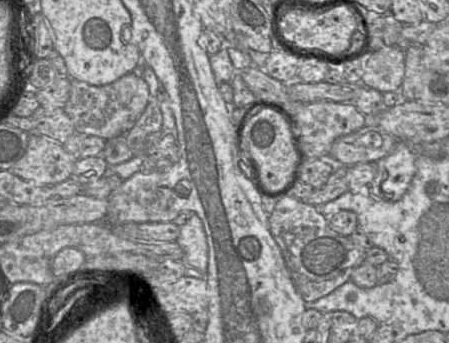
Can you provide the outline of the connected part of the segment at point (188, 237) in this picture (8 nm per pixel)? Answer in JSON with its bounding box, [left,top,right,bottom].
[176,214,208,273]

